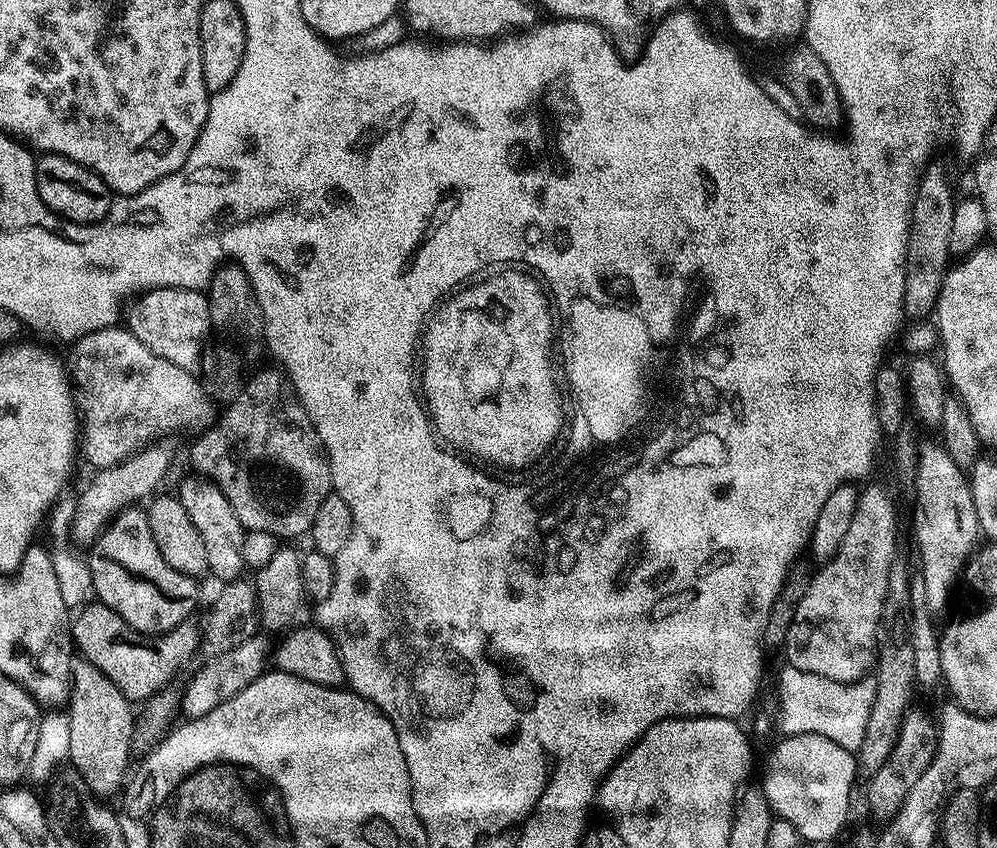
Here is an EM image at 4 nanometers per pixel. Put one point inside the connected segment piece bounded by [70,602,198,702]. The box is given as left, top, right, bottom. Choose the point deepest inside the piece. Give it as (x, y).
(141, 664)

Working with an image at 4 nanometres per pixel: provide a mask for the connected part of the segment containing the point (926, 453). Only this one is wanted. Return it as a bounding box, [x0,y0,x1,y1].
[914,444,981,613]

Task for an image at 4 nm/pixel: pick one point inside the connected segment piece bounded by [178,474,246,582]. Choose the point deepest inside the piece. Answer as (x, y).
(214, 518)

